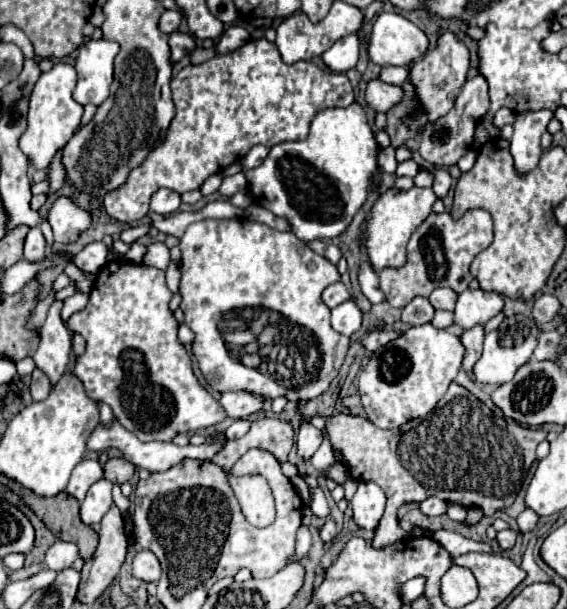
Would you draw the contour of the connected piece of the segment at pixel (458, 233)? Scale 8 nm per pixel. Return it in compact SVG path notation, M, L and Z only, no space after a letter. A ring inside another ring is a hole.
M475 208L469 210L465 216L453 220L449 212L443 214L431 214L411 236L407 246L407 262L401 268L383 268L379 272L379 284L385 292L385 298L391 306L403 308L409 304L415 296L429 296L431 290L439 286L453 288L457 294L463 292L469 282L469 264L473 258L485 250L493 240L493 222L489 212Z

